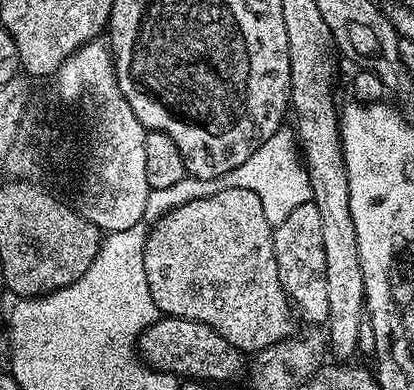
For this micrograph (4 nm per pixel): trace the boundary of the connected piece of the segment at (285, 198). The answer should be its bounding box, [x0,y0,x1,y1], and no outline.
[144,125,312,225]

